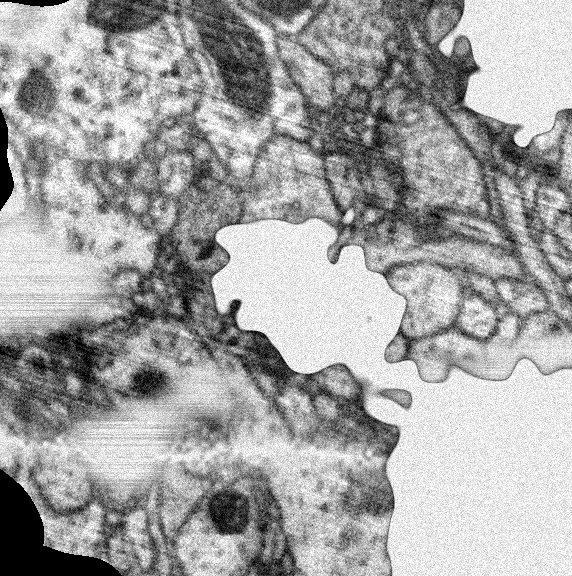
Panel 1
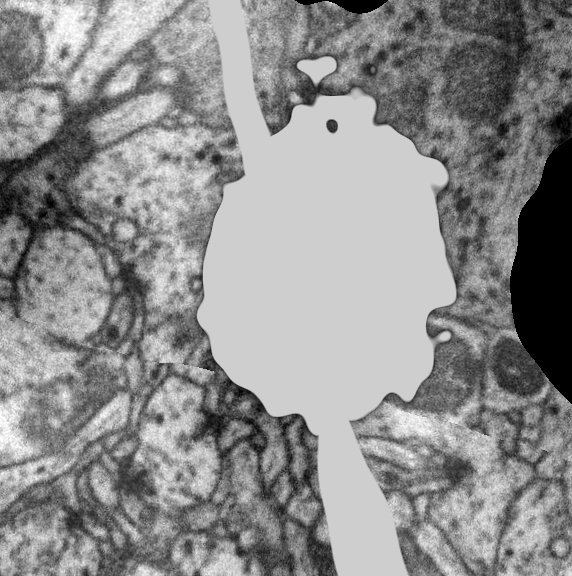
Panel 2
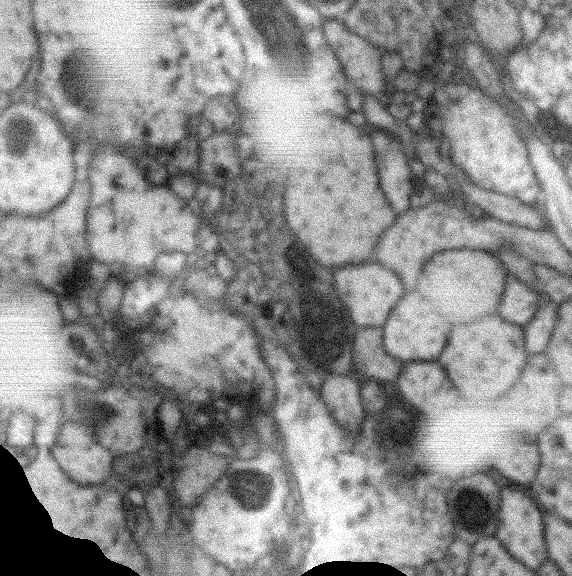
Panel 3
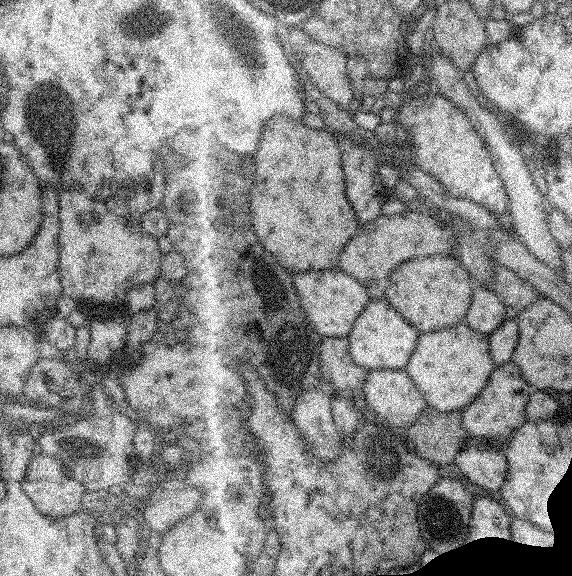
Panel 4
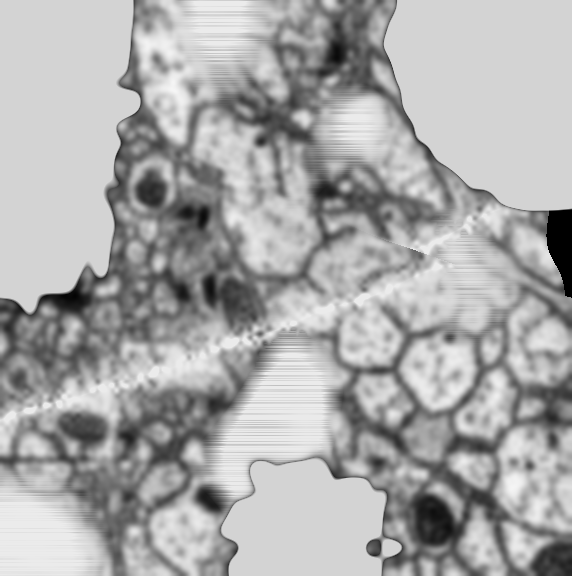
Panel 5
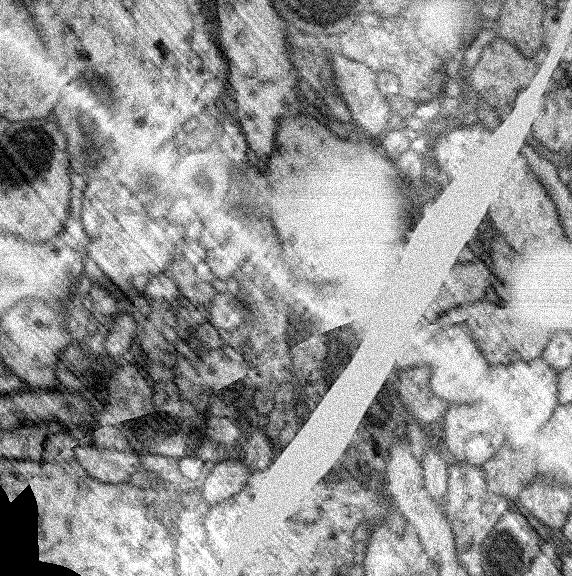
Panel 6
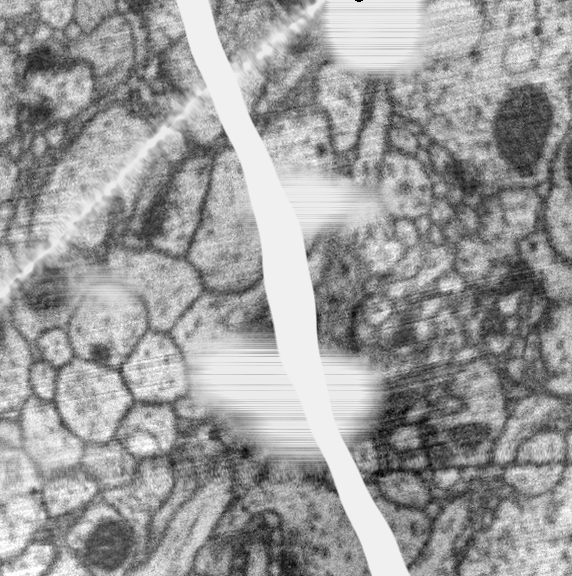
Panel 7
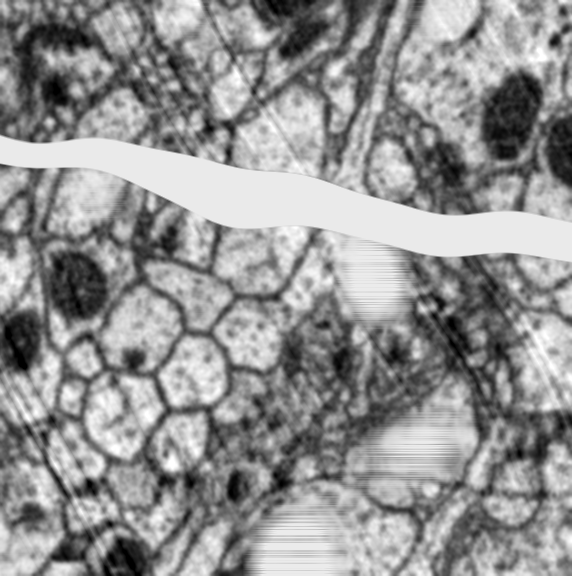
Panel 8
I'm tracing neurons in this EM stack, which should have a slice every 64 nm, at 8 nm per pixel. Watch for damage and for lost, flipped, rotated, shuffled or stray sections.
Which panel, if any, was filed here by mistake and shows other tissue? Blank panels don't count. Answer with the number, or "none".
2

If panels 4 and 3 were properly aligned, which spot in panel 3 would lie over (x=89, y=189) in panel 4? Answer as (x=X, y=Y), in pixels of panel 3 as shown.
(x=122, y=155)

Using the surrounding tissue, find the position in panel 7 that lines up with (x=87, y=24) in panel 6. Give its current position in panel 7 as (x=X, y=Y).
(x=532, y=36)

